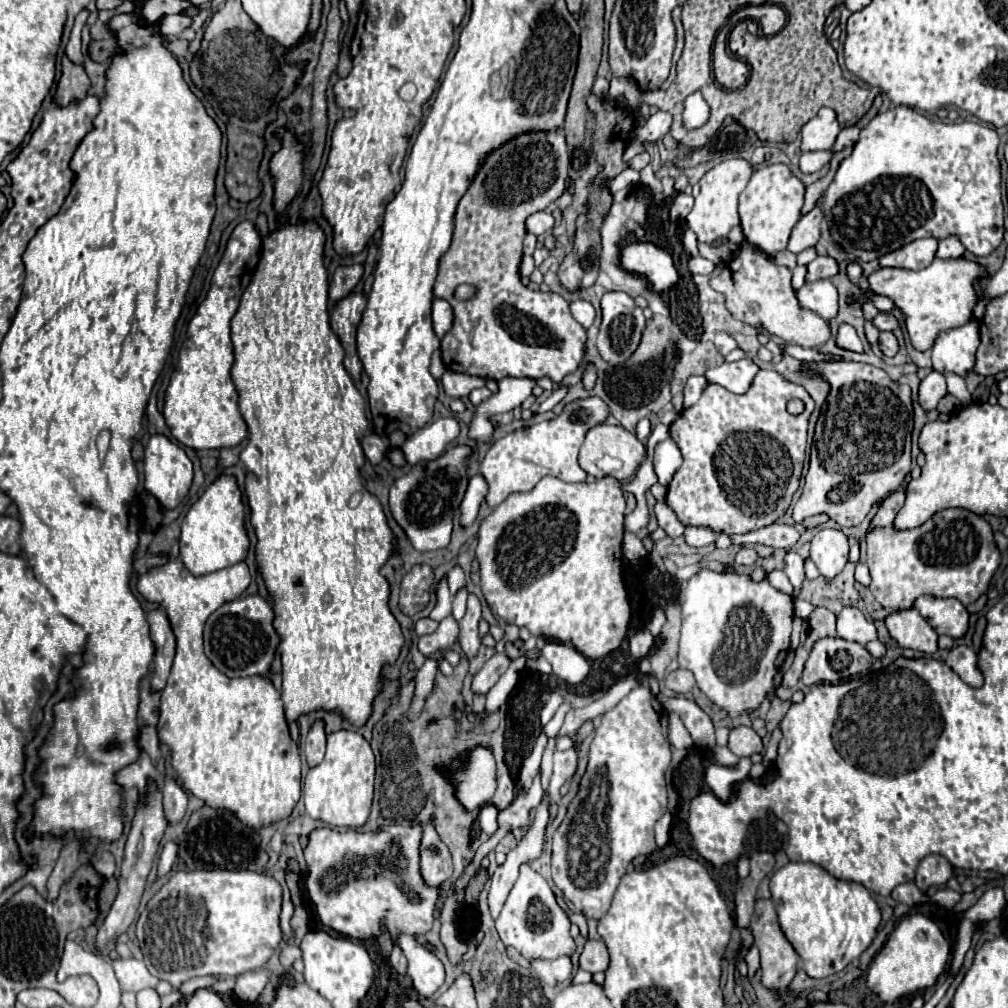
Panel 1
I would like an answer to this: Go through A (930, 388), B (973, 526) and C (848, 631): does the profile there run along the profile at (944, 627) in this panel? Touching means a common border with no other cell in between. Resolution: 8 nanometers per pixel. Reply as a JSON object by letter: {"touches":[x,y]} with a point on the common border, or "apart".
{"A":"apart","B":{"touches":[939,597]},"C":"apart"}

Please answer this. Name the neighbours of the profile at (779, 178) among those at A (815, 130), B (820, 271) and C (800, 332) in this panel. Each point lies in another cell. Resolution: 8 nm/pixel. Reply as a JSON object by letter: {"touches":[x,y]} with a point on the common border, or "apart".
{"A":"apart","B":"apart","C":{"touches":[754,244]}}

